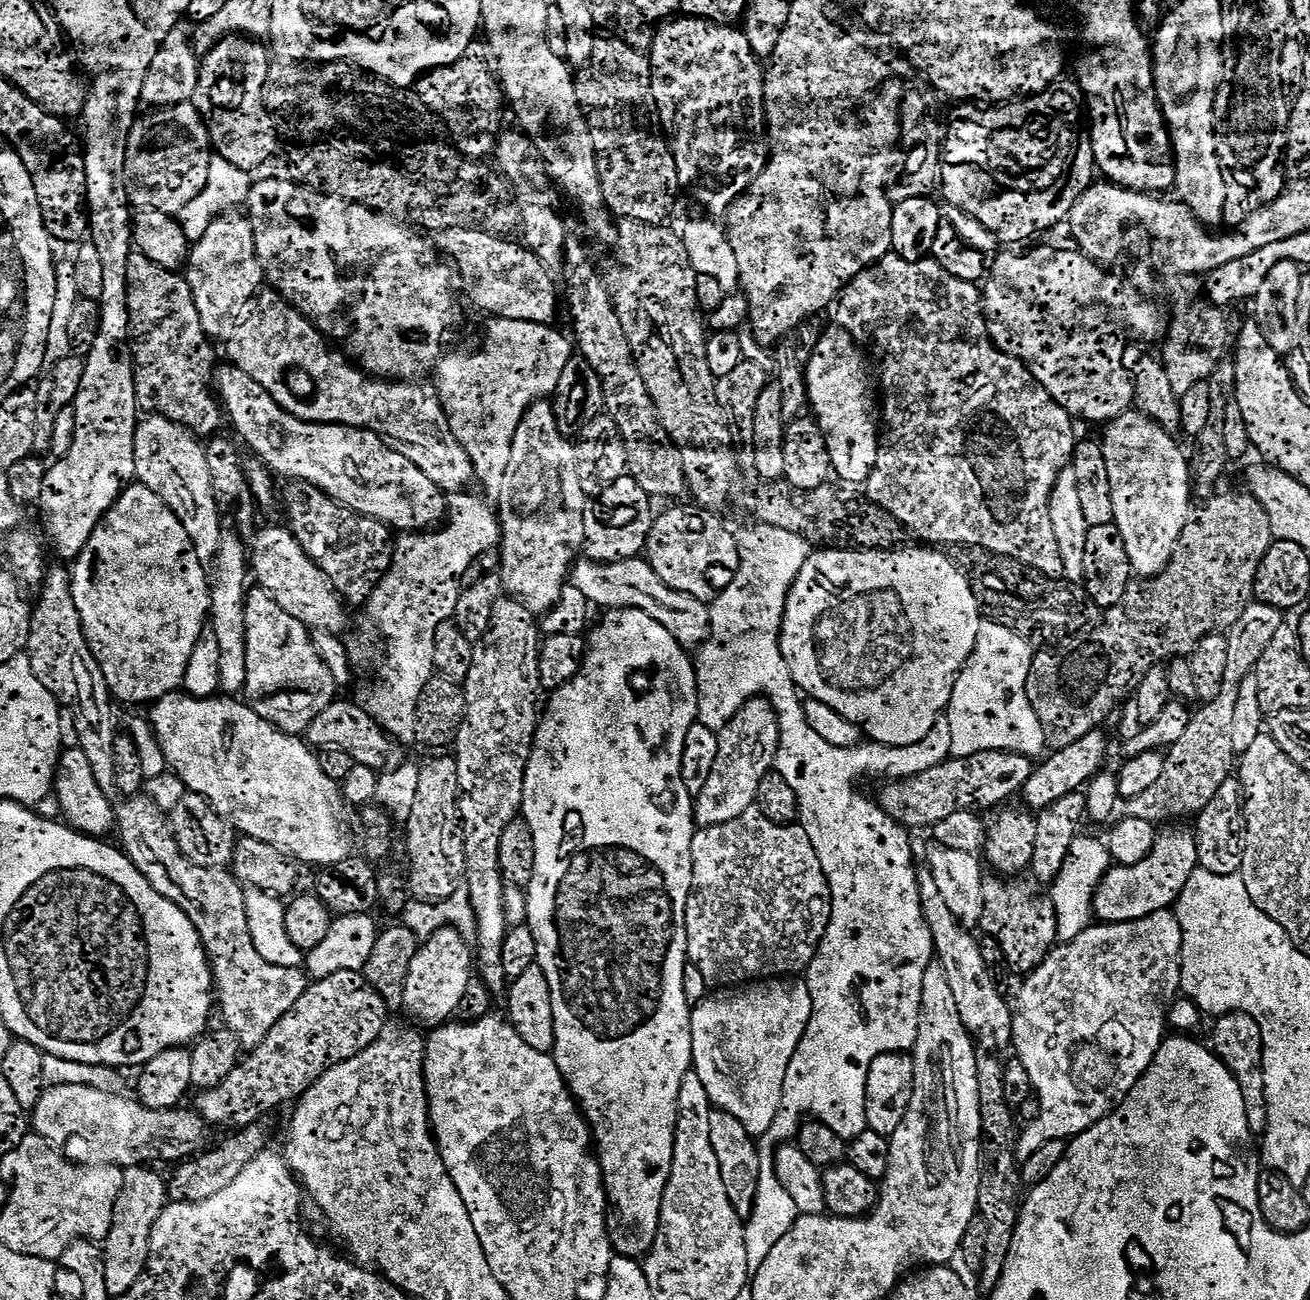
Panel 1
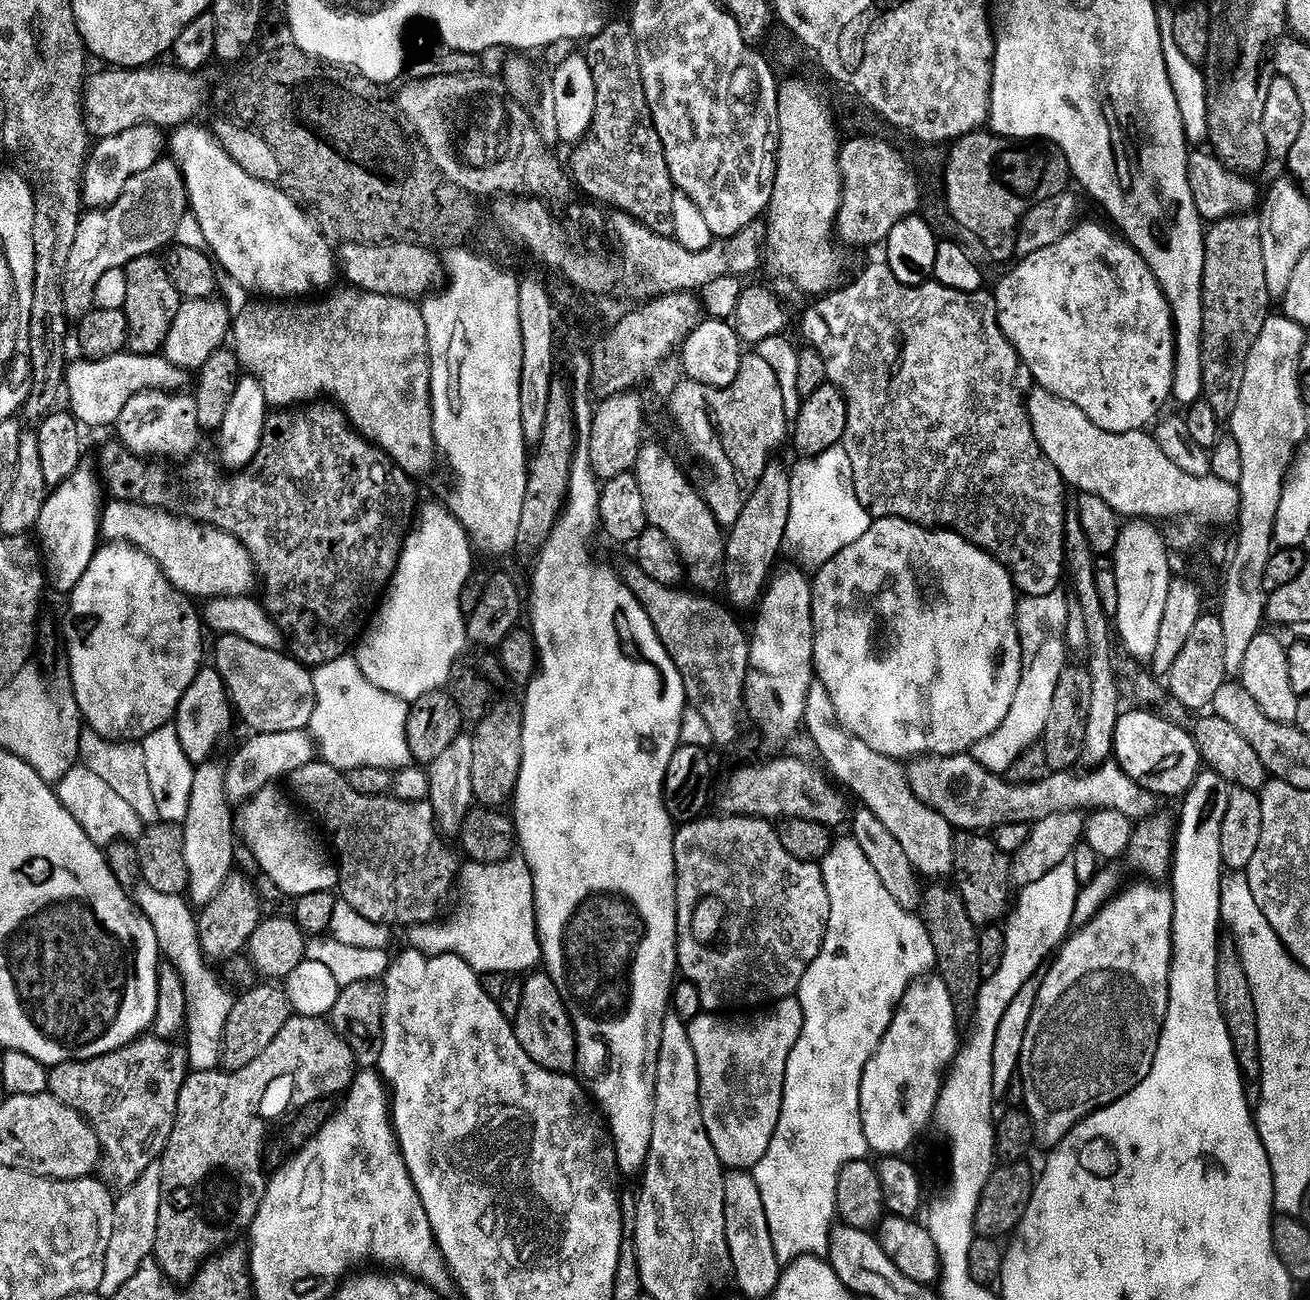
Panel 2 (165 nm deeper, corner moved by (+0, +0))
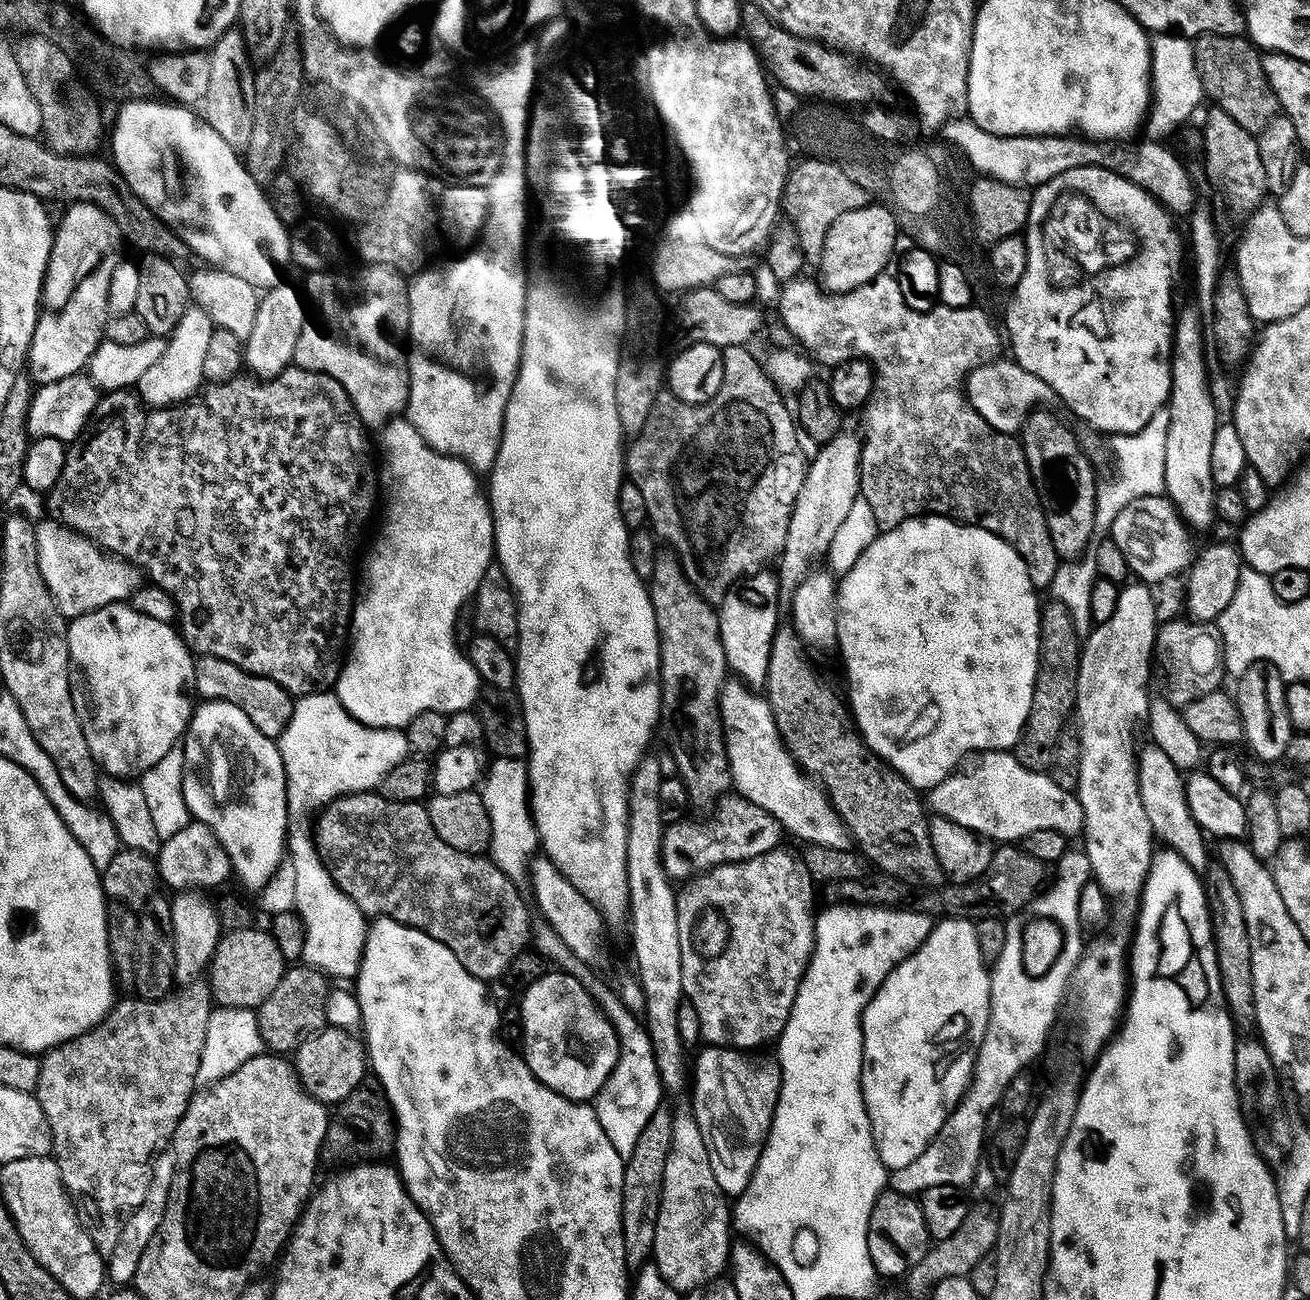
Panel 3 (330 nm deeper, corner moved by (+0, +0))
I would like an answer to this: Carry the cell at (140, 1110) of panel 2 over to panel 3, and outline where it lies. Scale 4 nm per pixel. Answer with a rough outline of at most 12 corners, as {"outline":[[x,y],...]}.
{"outline":[[214,997],[122,1005],[34,1093],[111,1259],[198,1091]]}

